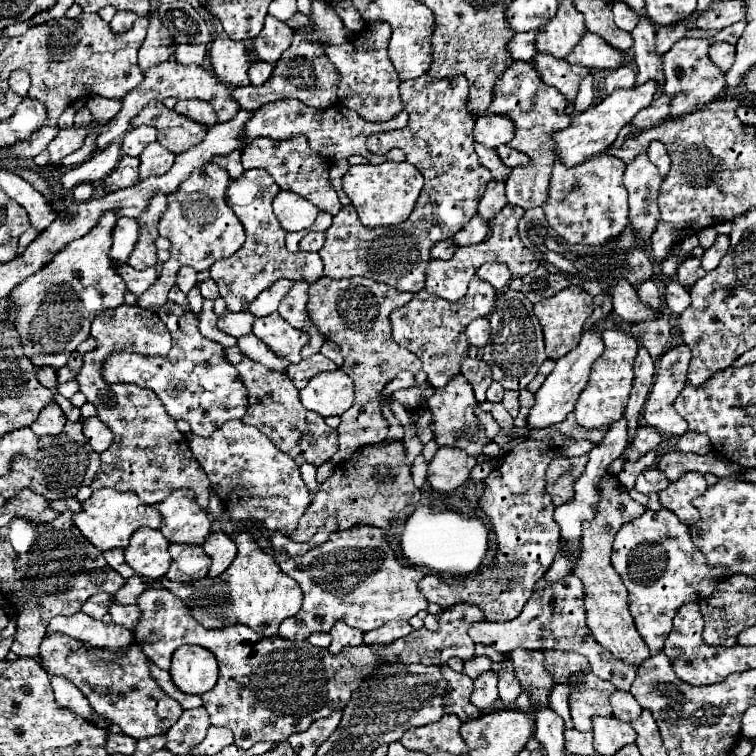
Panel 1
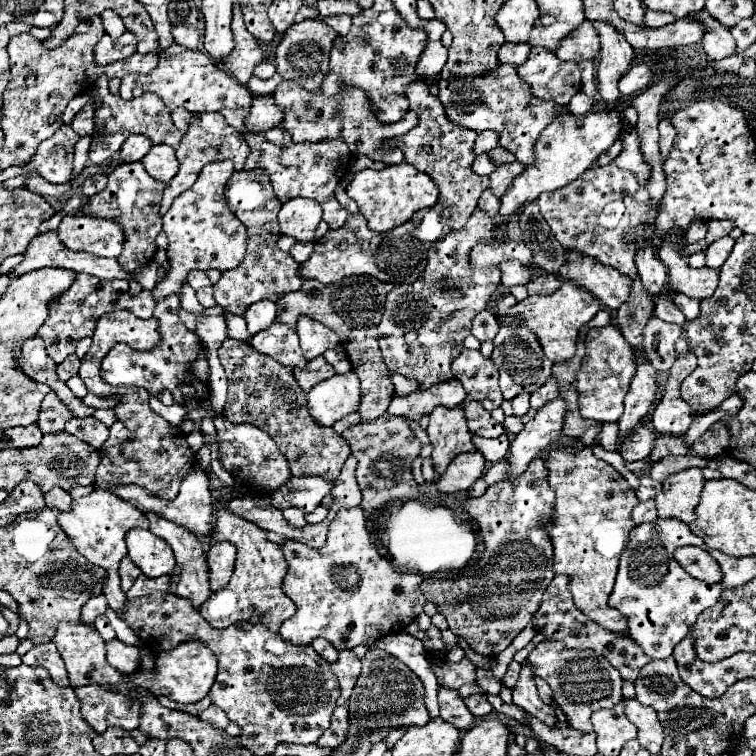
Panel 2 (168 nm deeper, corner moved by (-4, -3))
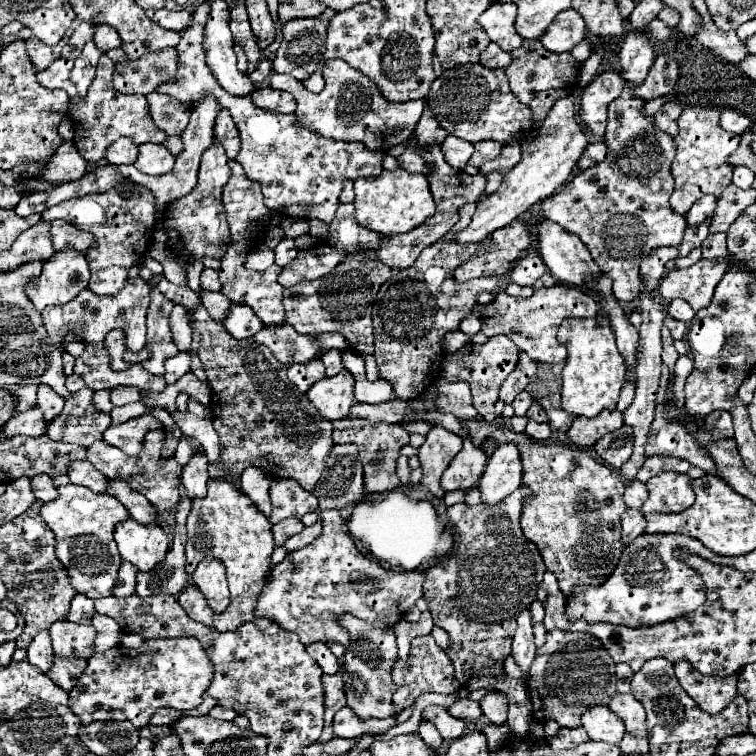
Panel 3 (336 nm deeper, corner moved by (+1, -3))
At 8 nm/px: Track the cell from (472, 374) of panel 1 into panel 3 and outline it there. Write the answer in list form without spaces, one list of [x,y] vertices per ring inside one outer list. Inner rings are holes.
[[[498,335],[498,337],[492,337],[486,345],[468,343],[460,351],[446,355],[442,361],[440,373],[442,373],[442,379],[446,379],[446,381],[466,381],[472,389],[472,399],[474,399],[476,411],[486,421],[494,421],[496,419],[494,403],[498,399],[498,389],[500,389],[502,381],[508,377],[508,373],[514,369],[516,361],[518,361],[518,347],[508,337]]]

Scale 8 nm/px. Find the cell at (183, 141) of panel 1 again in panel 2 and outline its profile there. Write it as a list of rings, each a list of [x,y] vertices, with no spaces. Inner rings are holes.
[[[101,75],[91,85],[91,97],[101,103],[99,109],[95,111],[95,131],[91,135],[91,149],[89,149],[89,159],[95,165],[101,165],[109,157],[113,157],[113,153],[121,149],[123,141],[133,133],[149,137],[153,141],[153,145],[165,143],[169,147],[177,147],[183,137],[181,131],[173,125],[167,105],[163,105],[163,101],[159,101],[159,97],[155,97],[153,93],[143,93],[143,97],[123,101],[119,95],[109,93],[109,79],[105,75]]]

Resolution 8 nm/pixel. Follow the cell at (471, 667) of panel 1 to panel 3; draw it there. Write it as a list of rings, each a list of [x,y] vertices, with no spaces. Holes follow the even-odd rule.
[[[416,637],[412,639],[412,649],[410,649],[410,669],[406,669],[404,663],[396,663],[394,665],[394,671],[392,671],[392,677],[394,677],[394,683],[398,685],[396,693],[394,693],[394,705],[398,709],[398,713],[406,707],[410,707],[416,697],[422,693],[422,691],[436,691],[436,693],[454,693],[460,689],[458,681],[454,681],[454,667],[450,665],[450,657],[446,655],[446,651],[442,651],[434,637]]]

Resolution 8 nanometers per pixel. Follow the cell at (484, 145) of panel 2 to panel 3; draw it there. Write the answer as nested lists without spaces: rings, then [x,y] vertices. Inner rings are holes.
[[[448,135],[442,143],[442,151],[446,155],[446,161],[450,161],[450,165],[454,169],[464,169],[470,155],[474,153],[474,145],[468,143],[468,141],[462,141],[460,137]]]

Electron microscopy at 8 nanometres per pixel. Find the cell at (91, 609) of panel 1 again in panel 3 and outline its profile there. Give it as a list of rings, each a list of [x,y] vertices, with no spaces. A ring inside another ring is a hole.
[[[76,595],[72,599],[70,605],[70,613],[68,613],[68,621],[72,623],[82,623],[82,625],[92,625],[92,617],[94,617],[94,599],[86,597],[86,595]]]

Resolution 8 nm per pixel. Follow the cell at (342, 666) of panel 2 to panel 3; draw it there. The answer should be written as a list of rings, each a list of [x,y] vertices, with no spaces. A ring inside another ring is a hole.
[[[340,665],[340,671],[336,675],[324,675],[324,689],[326,689],[326,713],[324,713],[324,731],[320,741],[328,741],[334,737],[332,733],[332,717],[338,709],[346,705],[346,693],[344,693],[344,681],[342,681],[344,665]]]

